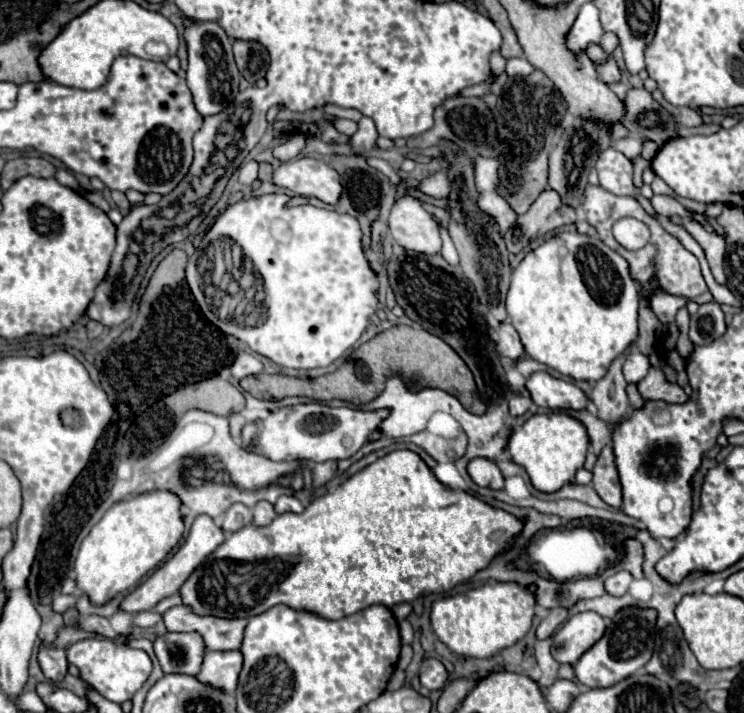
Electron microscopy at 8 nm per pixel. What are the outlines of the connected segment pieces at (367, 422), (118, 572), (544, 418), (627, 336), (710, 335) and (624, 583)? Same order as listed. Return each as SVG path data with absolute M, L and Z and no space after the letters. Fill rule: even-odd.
M306 402L290 408L280 408L264 420L256 420L242 430L242 446L270 460L344 460L352 458L370 438L374 430L388 418L390 410L354 410L332 408L318 402Z
M170 490L132 494L116 502L104 518L84 538L76 558L76 584L92 604L104 604L114 594L134 588L150 570L154 570L184 534L180 514L182 500Z
M566 412L534 414L530 416L508 442L508 452L512 460L526 468L530 482L540 492L556 492L564 484L574 480L578 468L584 466L588 450L586 426Z
M560 232L522 258L522 262L512 270L506 312L510 324L520 336L524 352L574 380L600 380L610 362L638 336L638 290L628 262L598 236L586 236L580 232Z
M716 300L700 304L698 312L690 318L690 340L692 344L710 344L720 338L726 330L726 320Z
M622 570L622 572L616 572L614 576L606 578L606 582L604 582L604 588L606 588L606 592L608 592L608 594L612 594L612 596L624 596L624 594L628 592L628 586L630 586L630 582L632 582L632 576L630 576L630 572Z

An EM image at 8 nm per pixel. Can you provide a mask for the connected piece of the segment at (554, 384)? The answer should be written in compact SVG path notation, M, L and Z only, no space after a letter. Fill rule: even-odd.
M534 372L526 378L526 390L530 392L534 404L542 408L574 408L582 410L586 406L584 392L572 382L550 376L548 372Z

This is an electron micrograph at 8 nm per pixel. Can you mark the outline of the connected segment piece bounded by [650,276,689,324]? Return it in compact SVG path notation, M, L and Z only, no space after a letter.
M656 276L650 278L650 292L652 292L652 296L650 296L650 298L652 298L652 300L650 300L650 306L652 306L654 314L660 318L662 324L672 322L676 310L685 306L689 301L689 299L687 300L685 297L673 296L672 294L668 294L668 292L664 292L664 290L660 288L660 284L656 282Z

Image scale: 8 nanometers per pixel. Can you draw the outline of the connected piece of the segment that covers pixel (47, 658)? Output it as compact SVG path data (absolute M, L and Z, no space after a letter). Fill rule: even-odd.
M44 648L38 654L38 662L40 662L40 668L42 668L46 680L50 680L54 684L64 682L66 674L68 674L68 658L66 658L64 650Z

